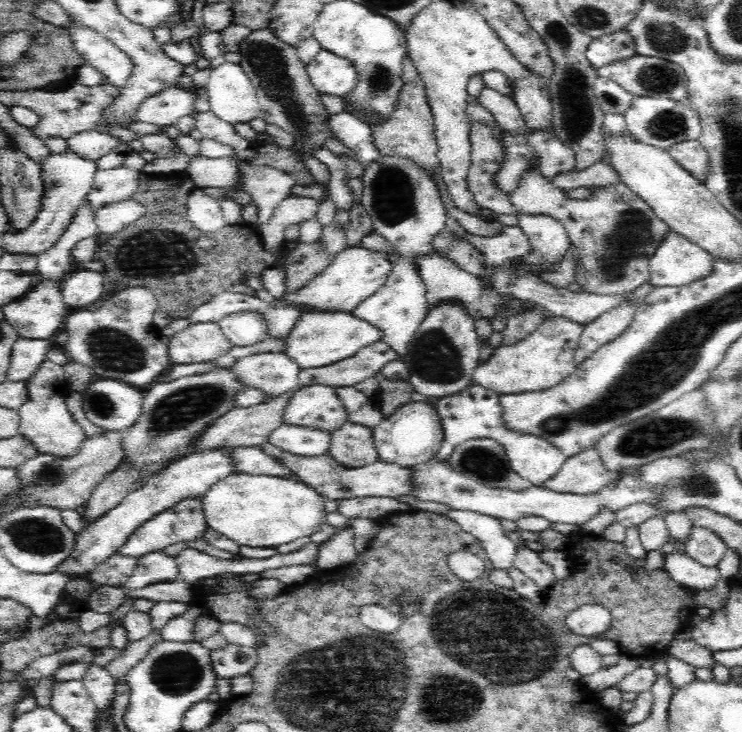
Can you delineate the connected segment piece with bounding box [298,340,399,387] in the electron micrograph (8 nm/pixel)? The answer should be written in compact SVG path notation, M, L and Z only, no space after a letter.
M378 340L361 348L356 354L323 366L300 370L299 384L323 384L324 386L352 386L365 378L374 377L374 373L399 356L384 342Z

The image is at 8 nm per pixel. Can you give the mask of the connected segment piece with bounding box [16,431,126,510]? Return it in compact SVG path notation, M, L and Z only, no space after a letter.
M107 431L104 436L90 436L84 442L84 448L78 456L72 459L60 459L53 456L38 455L28 460L20 468L23 479L27 485L28 501L36 501L38 506L52 506L60 510L76 509L76 505L84 503L91 498L92 492L105 480L105 476L112 472L126 457L124 434Z

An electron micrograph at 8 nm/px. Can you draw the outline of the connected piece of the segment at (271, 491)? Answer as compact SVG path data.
M232 473L225 480L212 485L205 494L205 512L208 527L226 535L234 543L277 549L294 543L300 538L311 538L314 534L322 532L323 527L329 524L326 501L314 488L293 480L292 477Z

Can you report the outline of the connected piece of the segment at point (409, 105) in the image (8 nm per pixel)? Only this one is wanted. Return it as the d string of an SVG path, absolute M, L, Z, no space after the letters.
M409 58L405 63L404 77L407 84L402 94L400 94L398 112L388 124L372 128L372 147L380 153L380 156L402 156L416 159L428 173L432 174L434 168L439 165L437 158L438 146L435 138L435 120L432 107L425 93L425 85L421 83L420 76L414 65L410 63Z

